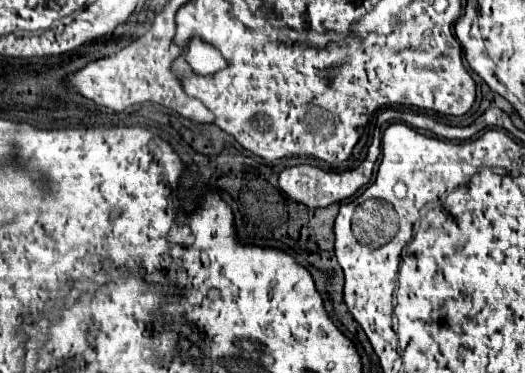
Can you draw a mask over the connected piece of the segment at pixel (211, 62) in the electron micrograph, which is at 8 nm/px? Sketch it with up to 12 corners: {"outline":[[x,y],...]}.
{"outline":[[193,38],[187,62],[197,74],[227,66],[209,44]]}

